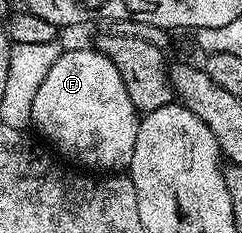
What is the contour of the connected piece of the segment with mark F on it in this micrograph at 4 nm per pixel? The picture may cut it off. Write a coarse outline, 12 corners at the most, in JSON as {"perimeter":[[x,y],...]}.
{"perimeter":[[98,48],[60,52],[31,120],[76,166],[123,171],[141,117]]}

